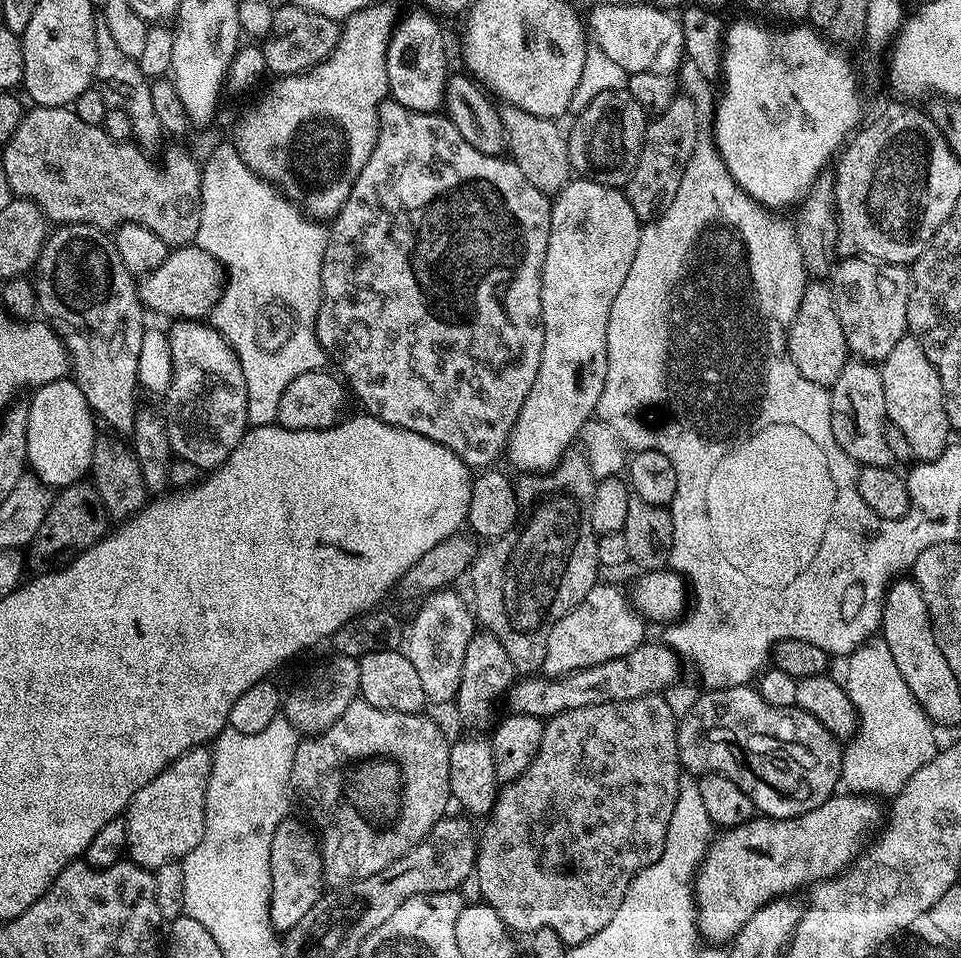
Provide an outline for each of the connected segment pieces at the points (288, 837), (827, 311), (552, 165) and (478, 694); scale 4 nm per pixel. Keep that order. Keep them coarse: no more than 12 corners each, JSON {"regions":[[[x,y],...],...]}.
{"regions":[[[281,820],[268,863],[280,934],[326,888],[317,837]],[[804,287],[788,327],[802,378],[827,389],[850,363],[836,293]],[[500,108],[507,155],[545,194],[573,179],[565,129]],[[473,632],[454,701],[465,729],[493,723],[517,676],[489,632]]]}

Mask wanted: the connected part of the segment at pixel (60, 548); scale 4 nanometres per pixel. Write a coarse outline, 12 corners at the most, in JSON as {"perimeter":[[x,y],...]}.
{"perimeter":[[91,482],[53,495],[26,548],[33,573],[94,546],[110,517]]}

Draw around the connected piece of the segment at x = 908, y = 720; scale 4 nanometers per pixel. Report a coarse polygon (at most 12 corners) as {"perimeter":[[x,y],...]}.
{"perimeter":[[869,638],[842,683],[856,707],[843,787],[895,794],[937,729],[890,646]]}

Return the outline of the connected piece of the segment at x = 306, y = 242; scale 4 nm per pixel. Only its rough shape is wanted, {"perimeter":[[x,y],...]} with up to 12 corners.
{"perimeter":[[220,144],[194,244],[249,425],[319,372],[328,228]]}

